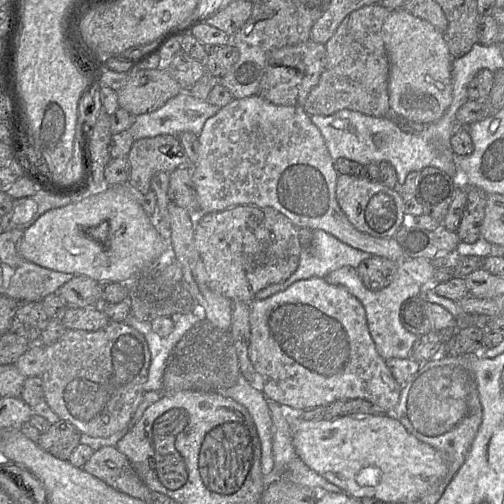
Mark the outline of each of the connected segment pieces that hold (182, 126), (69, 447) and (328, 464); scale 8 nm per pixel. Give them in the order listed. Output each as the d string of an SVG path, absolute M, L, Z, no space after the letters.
M181 91L158 109L136 115L129 132L134 140L162 134L177 136L182 132L199 135L205 121L219 109L207 100Z
M59 420L40 434L37 444L51 455L61 460L68 460L80 444L82 433L70 422Z
M389 414L299 421L292 424L292 444L299 458L311 470L359 500L364 497L373 497L384 503L420 500L436 488L447 473L447 465L441 454L409 433L401 422Z

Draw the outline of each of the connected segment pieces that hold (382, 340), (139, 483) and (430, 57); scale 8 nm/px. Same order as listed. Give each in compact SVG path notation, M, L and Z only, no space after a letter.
M404 258L399 261L398 271L393 281L377 291L368 289L356 269L351 266L343 266L334 270L324 279L328 284L344 287L361 302L366 312L367 325L376 349L380 356L386 360L412 357L413 346L419 336L409 332L401 324L400 307L407 299L418 296L423 289L433 284L434 271L435 268L426 258Z
M115 446L95 450L82 468L122 493L143 501L150 500L151 491L136 474L126 456Z
M402 8L391 10L382 26L389 62L390 109L408 120L429 124L440 119L452 102L451 56L443 33Z

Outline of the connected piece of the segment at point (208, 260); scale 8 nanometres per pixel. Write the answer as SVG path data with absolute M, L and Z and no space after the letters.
M247 205L195 216L194 244L204 264L209 287L232 302L251 303L261 289L284 282L297 269L301 253L298 228L286 216L272 208Z

